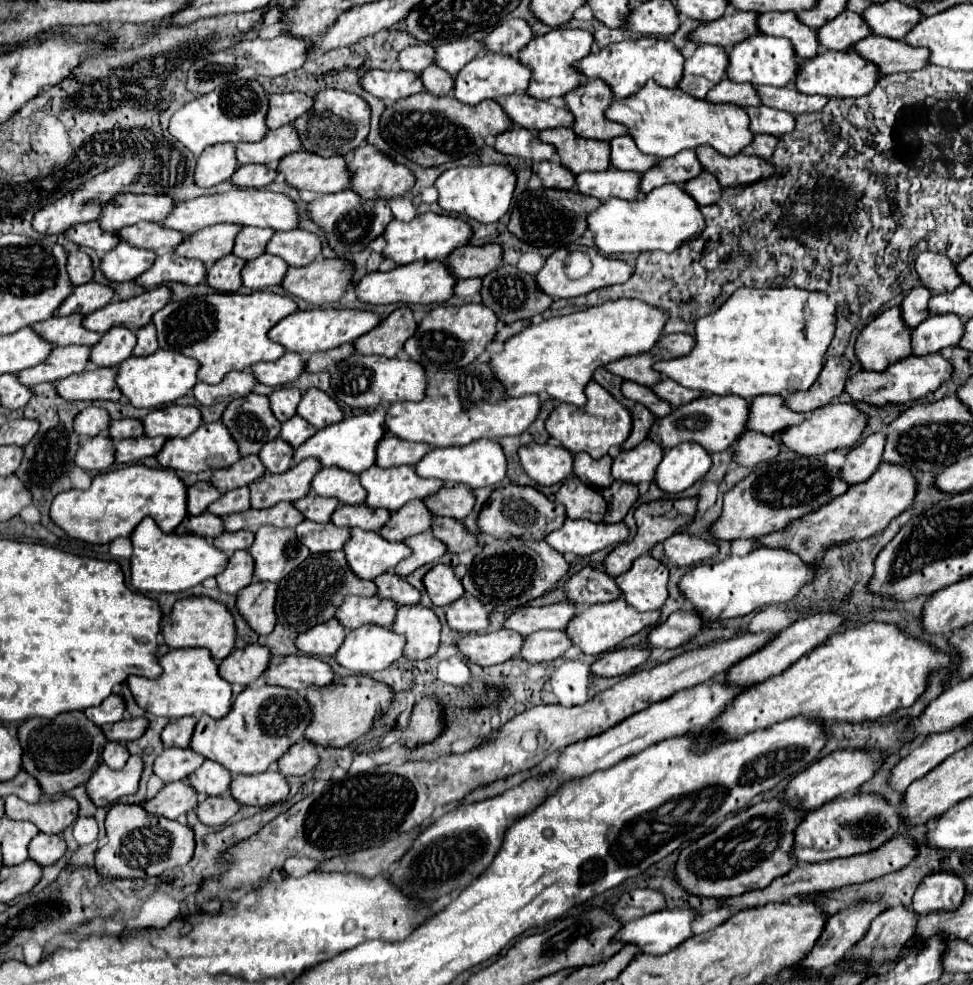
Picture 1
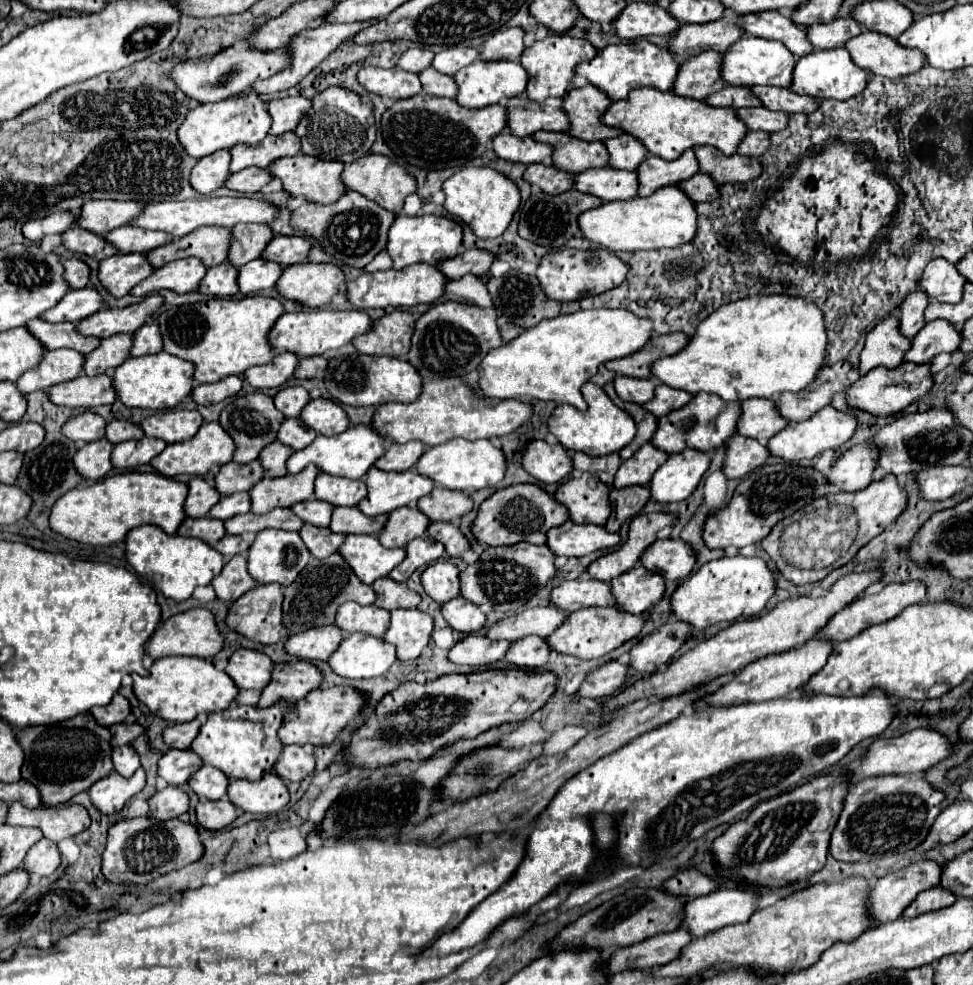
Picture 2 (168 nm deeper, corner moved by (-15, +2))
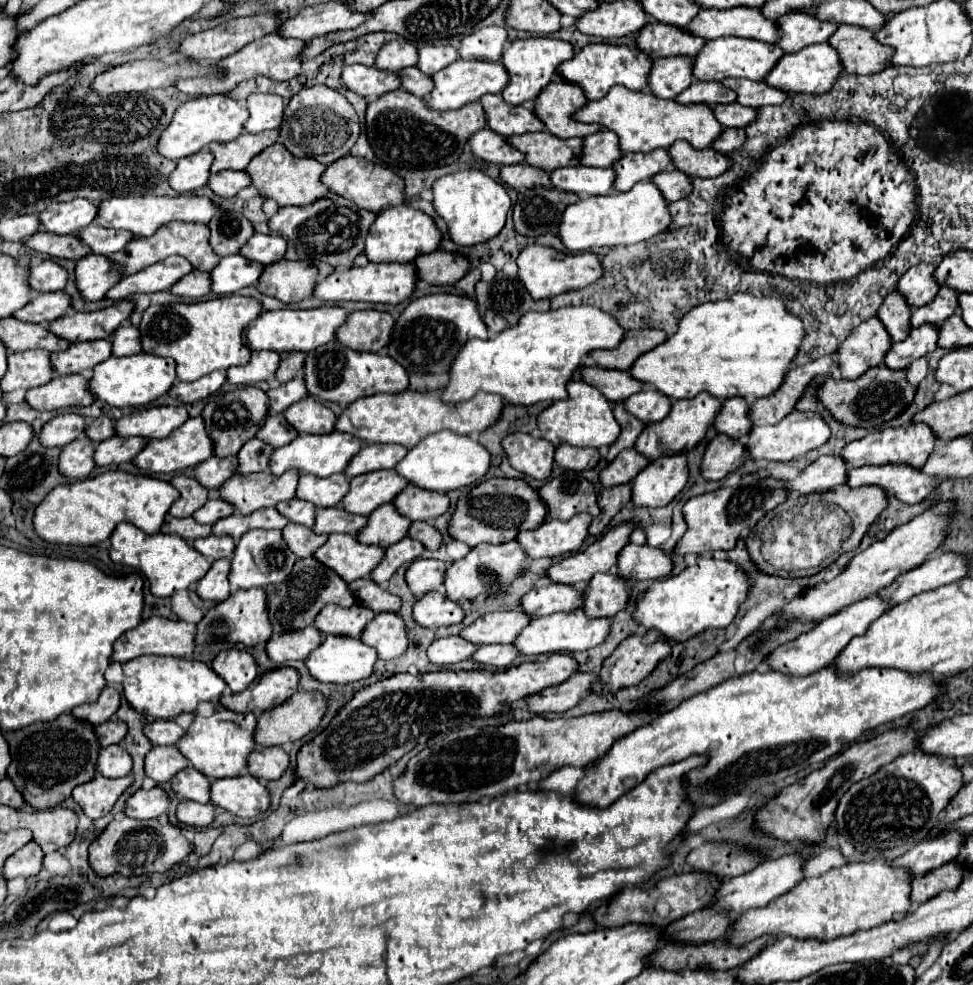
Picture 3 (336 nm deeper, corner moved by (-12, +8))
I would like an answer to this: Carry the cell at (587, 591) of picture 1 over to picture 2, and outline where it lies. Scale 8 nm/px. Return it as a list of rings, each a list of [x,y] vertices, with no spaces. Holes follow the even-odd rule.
[[[580,578],[580,580],[566,580],[560,586],[556,586],[550,594],[550,602],[570,614],[588,606],[614,606],[616,598],[612,596],[614,594],[608,582]]]

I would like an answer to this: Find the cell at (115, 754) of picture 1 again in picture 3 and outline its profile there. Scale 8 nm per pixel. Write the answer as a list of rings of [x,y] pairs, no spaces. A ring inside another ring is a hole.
[[[109,746],[99,752],[97,758],[97,774],[109,778],[123,778],[131,772],[129,754],[121,746]]]

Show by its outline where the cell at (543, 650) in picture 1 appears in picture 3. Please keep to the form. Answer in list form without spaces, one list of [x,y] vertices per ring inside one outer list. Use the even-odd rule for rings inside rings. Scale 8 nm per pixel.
[[[493,644],[493,646],[481,646],[471,654],[471,660],[483,666],[493,666],[493,668],[505,668],[517,658],[517,652],[509,648],[509,644]]]

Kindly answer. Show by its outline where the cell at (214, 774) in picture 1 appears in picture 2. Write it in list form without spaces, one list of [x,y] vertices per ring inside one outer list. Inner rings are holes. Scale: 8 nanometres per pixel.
[[[204,764],[190,780],[188,780],[190,788],[198,794],[198,796],[206,796],[210,800],[220,800],[228,794],[228,776],[222,774],[220,770],[216,770],[214,766]]]

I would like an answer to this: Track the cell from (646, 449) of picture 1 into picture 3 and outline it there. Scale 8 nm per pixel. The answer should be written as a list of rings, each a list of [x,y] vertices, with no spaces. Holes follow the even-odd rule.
[[[627,448],[627,450],[619,452],[619,456],[601,470],[599,482],[603,488],[629,484],[633,480],[633,476],[637,476],[637,472],[641,472],[641,468],[645,468],[647,464],[649,464],[649,460],[645,460],[643,456],[637,456],[635,448]]]

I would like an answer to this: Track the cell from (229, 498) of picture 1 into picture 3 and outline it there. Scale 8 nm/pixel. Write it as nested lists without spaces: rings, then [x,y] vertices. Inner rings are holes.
[[[209,498],[207,504],[203,504],[203,508],[199,508],[193,518],[199,522],[199,524],[215,524],[217,520],[221,518],[227,518],[235,512],[235,508],[223,500],[215,500],[215,498]]]

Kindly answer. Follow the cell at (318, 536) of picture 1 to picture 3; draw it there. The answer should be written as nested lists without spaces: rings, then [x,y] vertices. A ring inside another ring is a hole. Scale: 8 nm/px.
[[[287,524],[283,530],[283,540],[289,546],[289,550],[297,556],[297,558],[309,558],[313,556],[313,552],[325,544],[327,536],[317,536],[311,528],[301,528],[301,524]]]

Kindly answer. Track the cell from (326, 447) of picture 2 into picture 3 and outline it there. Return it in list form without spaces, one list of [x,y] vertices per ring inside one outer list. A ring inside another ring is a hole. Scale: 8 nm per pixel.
[[[331,432],[331,434],[323,434],[323,436],[299,434],[289,444],[271,452],[269,472],[273,476],[281,476],[285,470],[297,468],[301,474],[313,474],[319,478],[327,478],[331,474],[343,472],[351,460],[351,456],[355,456],[361,446],[363,446],[361,440],[357,440],[355,436],[349,436],[349,434],[341,434],[341,432]]]

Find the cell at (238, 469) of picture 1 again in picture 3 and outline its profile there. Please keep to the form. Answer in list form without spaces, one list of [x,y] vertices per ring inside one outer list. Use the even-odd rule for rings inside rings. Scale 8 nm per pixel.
[[[211,456],[195,468],[195,480],[207,490],[217,490],[229,476],[235,474],[235,466],[237,466],[235,456],[229,458]]]

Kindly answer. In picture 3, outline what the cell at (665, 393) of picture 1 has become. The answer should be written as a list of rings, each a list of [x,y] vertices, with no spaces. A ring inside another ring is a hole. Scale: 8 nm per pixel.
[[[653,388],[629,396],[623,404],[625,410],[643,424],[653,424],[663,420],[671,410],[671,400],[665,400],[665,396],[661,396],[661,392],[653,392]]]

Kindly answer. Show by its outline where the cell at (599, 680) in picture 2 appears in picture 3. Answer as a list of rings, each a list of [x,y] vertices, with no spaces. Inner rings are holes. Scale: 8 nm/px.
[[[575,674],[561,686],[545,688],[539,694],[523,698],[525,708],[533,714],[545,714],[545,712],[565,712],[573,708],[577,702],[581,702],[589,692],[591,686],[597,682],[597,676],[589,674]]]

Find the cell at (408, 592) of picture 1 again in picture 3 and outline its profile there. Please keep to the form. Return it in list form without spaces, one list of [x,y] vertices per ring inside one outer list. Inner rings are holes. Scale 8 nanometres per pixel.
[[[359,578],[353,580],[349,584],[349,590],[355,594],[357,602],[373,612],[397,612],[401,606],[401,600],[393,594],[389,594],[387,590],[383,590],[381,586],[373,584],[373,580],[369,578]]]

